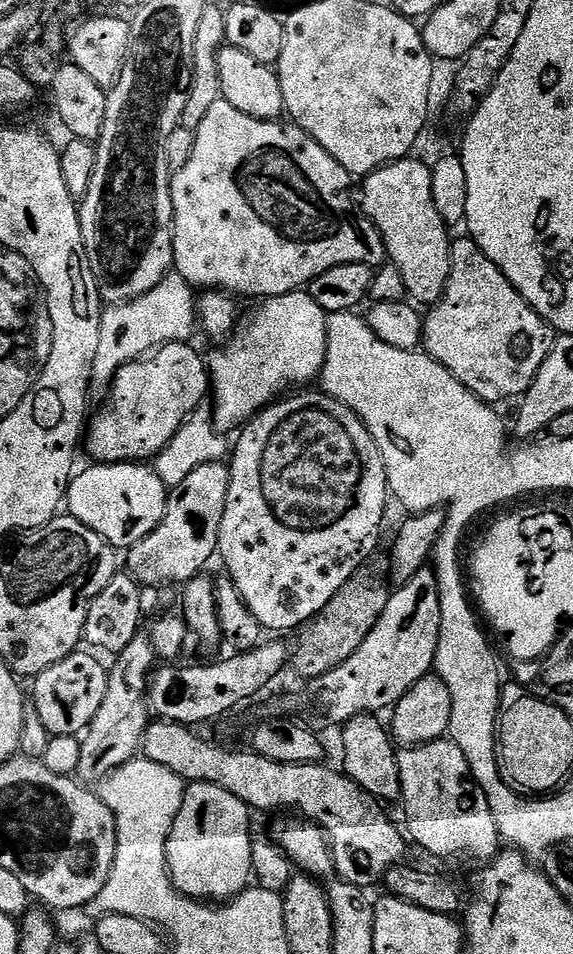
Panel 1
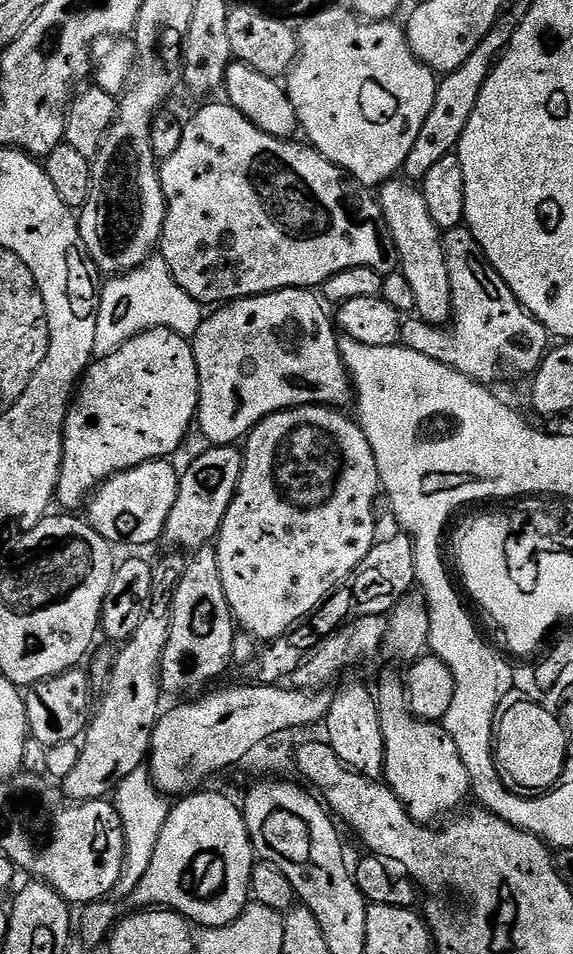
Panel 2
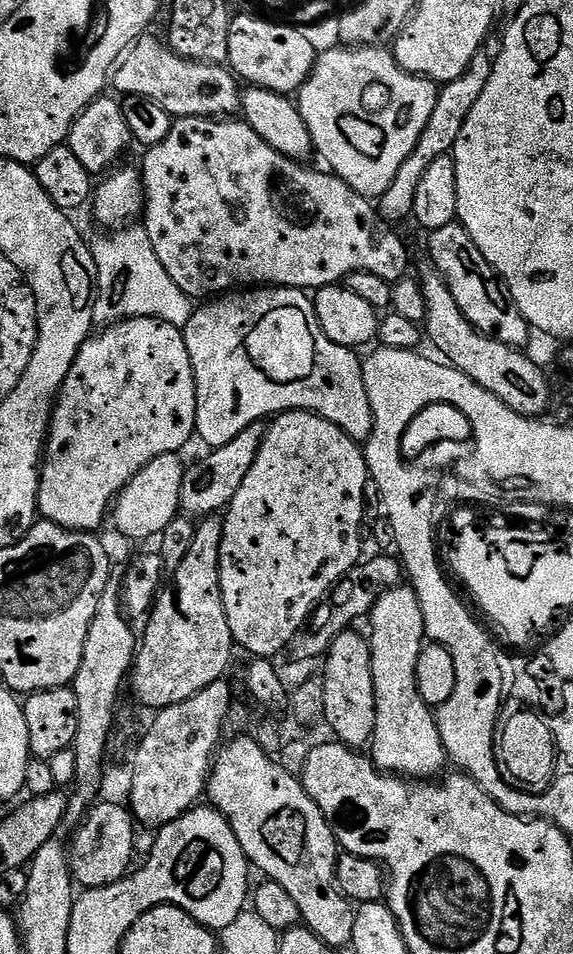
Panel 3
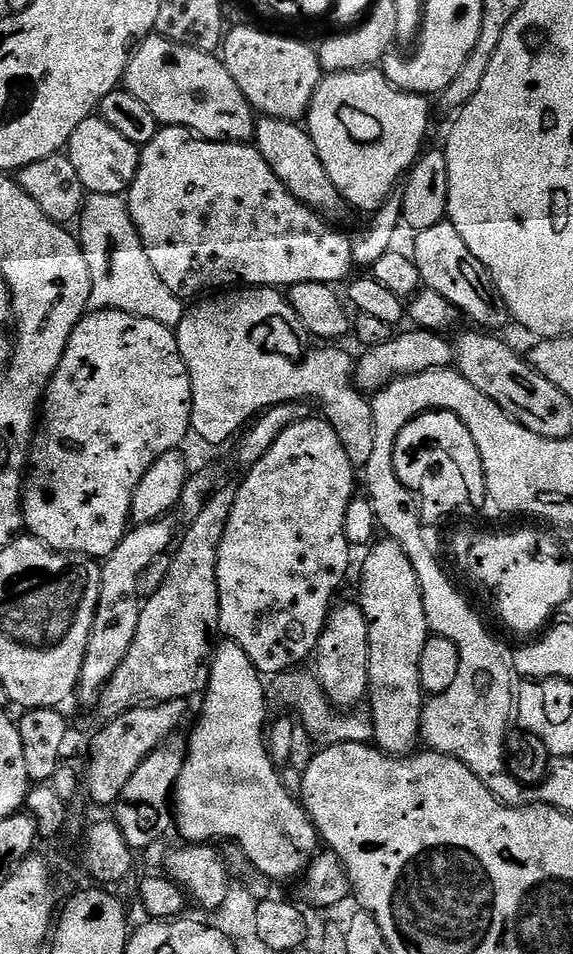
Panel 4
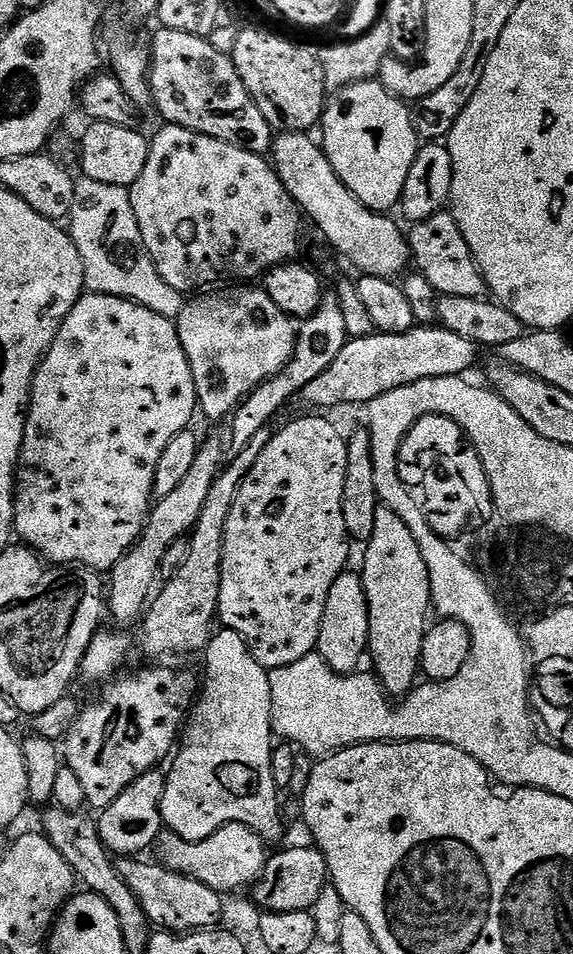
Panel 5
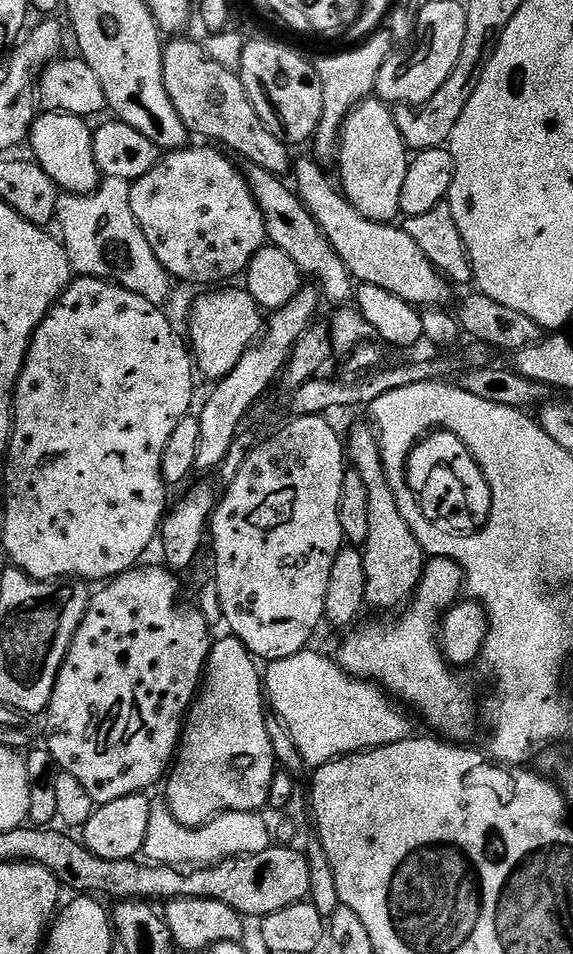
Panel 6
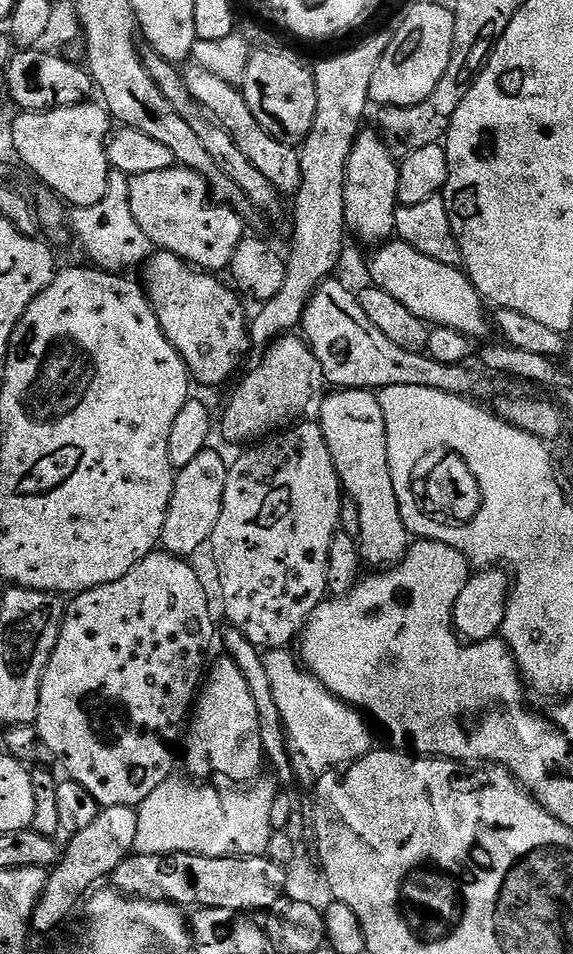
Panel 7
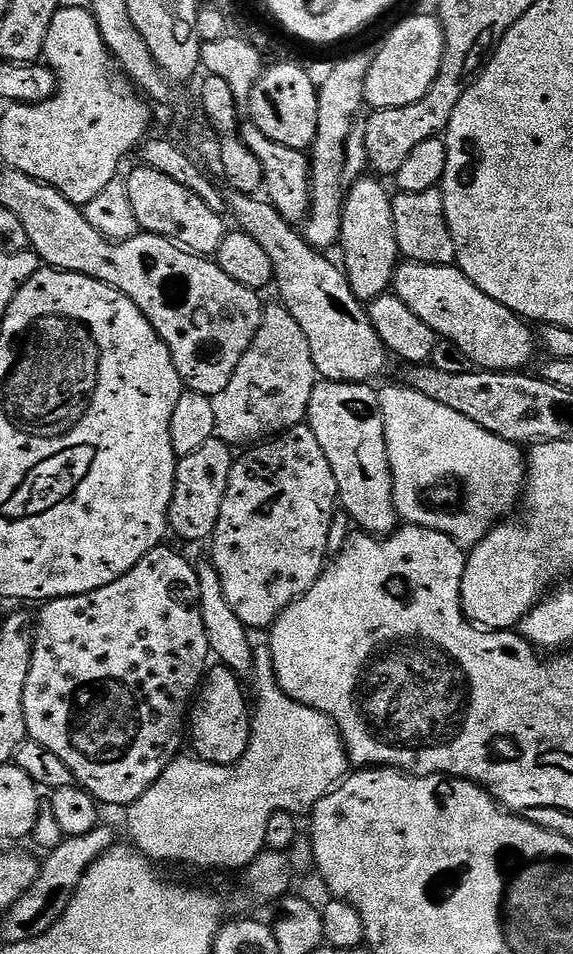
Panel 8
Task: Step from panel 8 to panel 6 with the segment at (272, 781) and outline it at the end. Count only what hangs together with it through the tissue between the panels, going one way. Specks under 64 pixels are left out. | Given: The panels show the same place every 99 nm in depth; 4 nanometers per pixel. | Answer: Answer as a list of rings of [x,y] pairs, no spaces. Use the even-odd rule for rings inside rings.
[[[305,650],[290,658],[273,660],[262,672],[267,703],[284,724],[298,754],[309,769],[315,770],[342,756],[354,756],[357,752],[368,752],[371,748],[397,744],[413,735],[412,724],[404,713],[407,711],[393,703],[379,684],[357,680],[355,676],[349,676],[333,657],[331,660],[320,652],[312,651]],[[166,806],[153,807],[150,814],[150,830],[146,834],[143,855],[151,863],[165,866],[207,866],[230,860],[237,856],[253,856],[265,852],[270,846],[268,840],[268,824],[263,820],[263,815],[255,812],[226,812],[216,817],[215,820],[204,824],[201,828],[187,828],[172,817],[172,811]]]

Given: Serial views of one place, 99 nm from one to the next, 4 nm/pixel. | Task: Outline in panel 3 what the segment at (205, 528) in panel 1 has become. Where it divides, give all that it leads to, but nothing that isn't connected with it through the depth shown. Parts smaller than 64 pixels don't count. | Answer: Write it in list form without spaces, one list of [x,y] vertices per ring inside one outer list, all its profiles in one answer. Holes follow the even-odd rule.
[[[263,423],[251,424],[234,442],[226,442],[226,446],[211,449],[197,464],[189,463],[184,470],[181,509],[193,518],[203,518],[220,514],[232,503],[234,494],[238,494],[238,486],[242,486],[242,478],[250,474],[250,466],[254,466],[254,458],[264,441],[266,428]]]

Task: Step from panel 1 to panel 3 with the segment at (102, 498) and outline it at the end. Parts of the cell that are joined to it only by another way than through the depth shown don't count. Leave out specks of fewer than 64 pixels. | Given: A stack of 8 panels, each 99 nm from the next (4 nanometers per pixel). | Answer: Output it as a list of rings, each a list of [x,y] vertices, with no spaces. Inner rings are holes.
[[[177,453],[162,454],[154,458],[141,470],[132,481],[122,491],[114,501],[114,507],[110,512],[111,523],[116,523],[116,528],[128,540],[148,540],[159,537],[170,526],[170,522],[181,511],[180,495],[182,494],[182,482],[184,481],[185,461],[180,461],[181,457]]]

